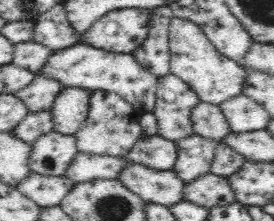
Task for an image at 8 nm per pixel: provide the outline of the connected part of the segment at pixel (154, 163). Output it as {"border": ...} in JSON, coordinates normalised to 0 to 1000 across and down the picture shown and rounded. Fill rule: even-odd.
{"border":[[[577,606],[536,611],[489,647],[464,710],[489,738],[577,774],[628,774],[646,719],[646,683],[639,643]]]}

